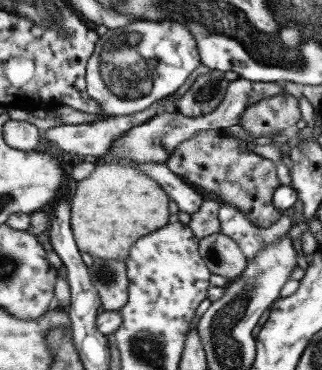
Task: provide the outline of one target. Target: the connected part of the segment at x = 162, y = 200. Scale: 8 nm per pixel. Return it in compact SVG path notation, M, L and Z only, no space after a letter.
M105 163L97 165L89 177L76 181L77 189L71 198L70 227L73 228L75 242L79 250L97 256L101 259L125 260L130 253L130 248L139 240L139 236L155 232L155 229L163 228L172 216L169 213L170 196L143 171L121 163Z

